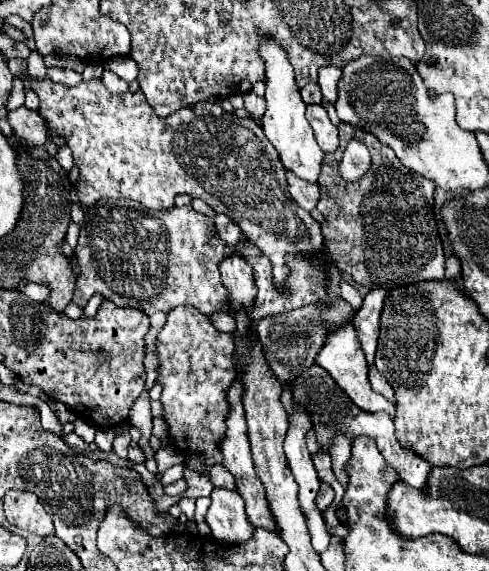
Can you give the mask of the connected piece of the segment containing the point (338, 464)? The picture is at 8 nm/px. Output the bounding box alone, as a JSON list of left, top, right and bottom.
[329,434,351,486]

